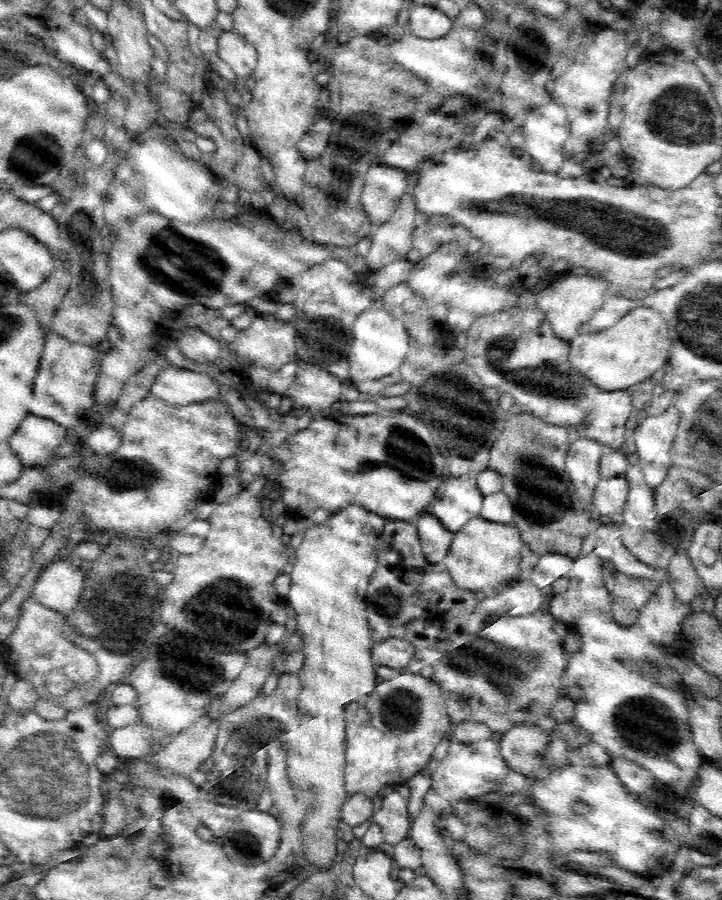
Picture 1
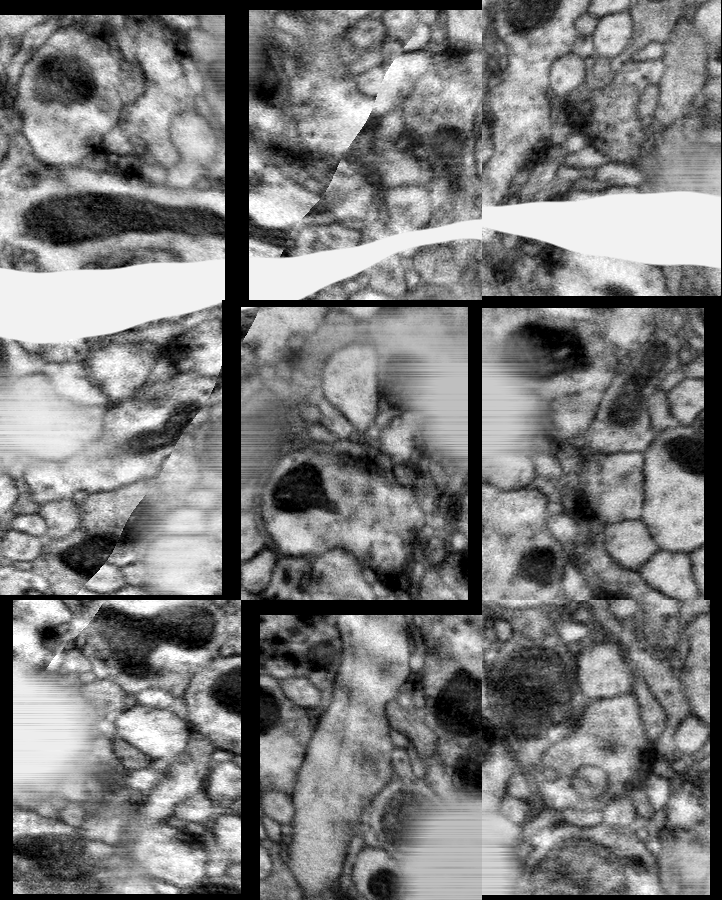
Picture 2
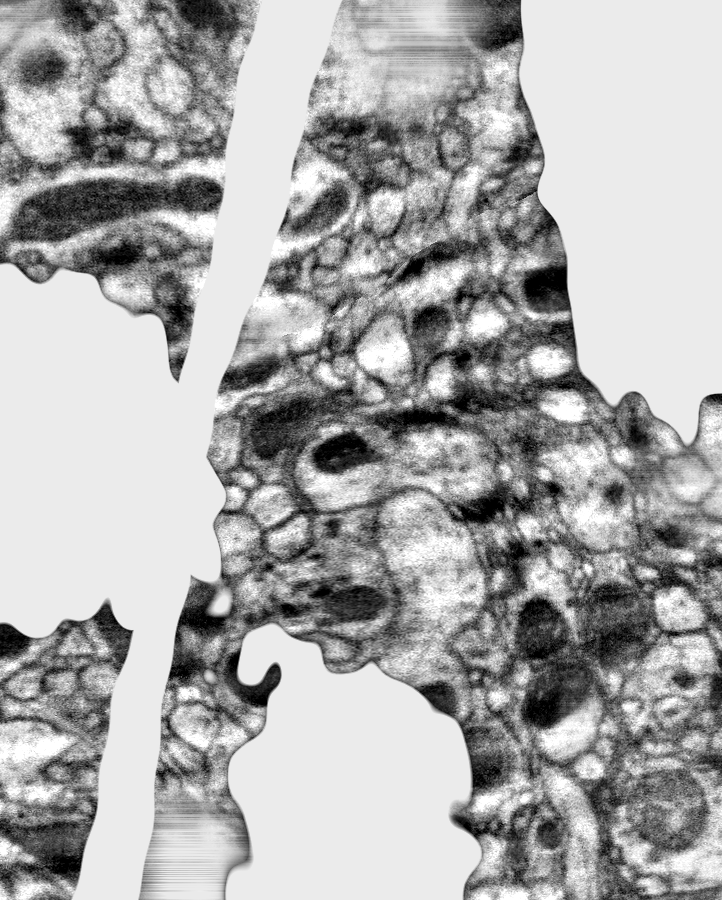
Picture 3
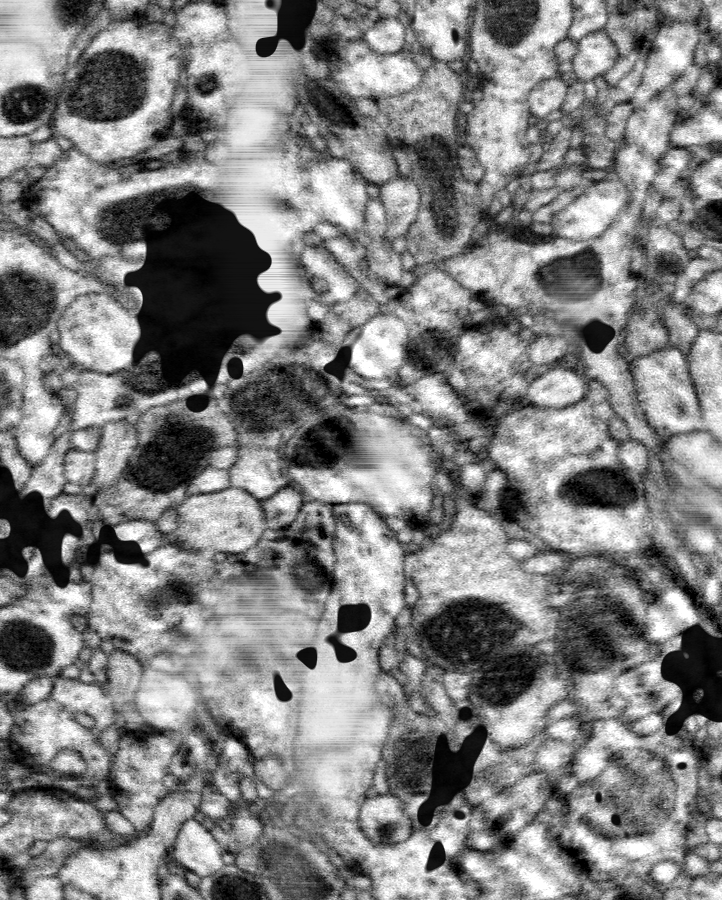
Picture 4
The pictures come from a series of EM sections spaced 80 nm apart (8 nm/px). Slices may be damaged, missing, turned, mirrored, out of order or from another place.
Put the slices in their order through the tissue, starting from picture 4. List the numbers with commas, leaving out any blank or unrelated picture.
4, 1, 2, 3

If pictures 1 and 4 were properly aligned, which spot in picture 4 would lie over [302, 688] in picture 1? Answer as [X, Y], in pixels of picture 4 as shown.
[380, 692]

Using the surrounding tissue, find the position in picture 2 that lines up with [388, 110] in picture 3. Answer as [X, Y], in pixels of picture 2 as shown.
[414, 110]

